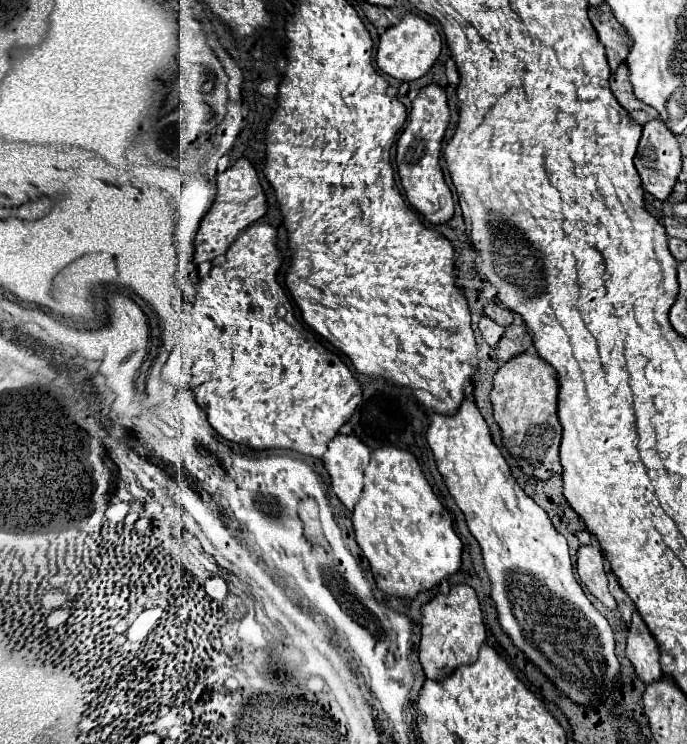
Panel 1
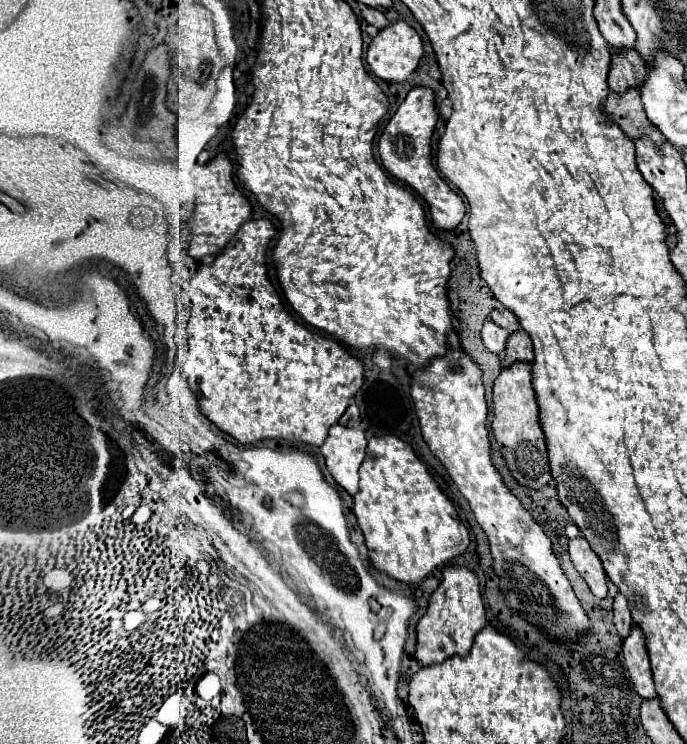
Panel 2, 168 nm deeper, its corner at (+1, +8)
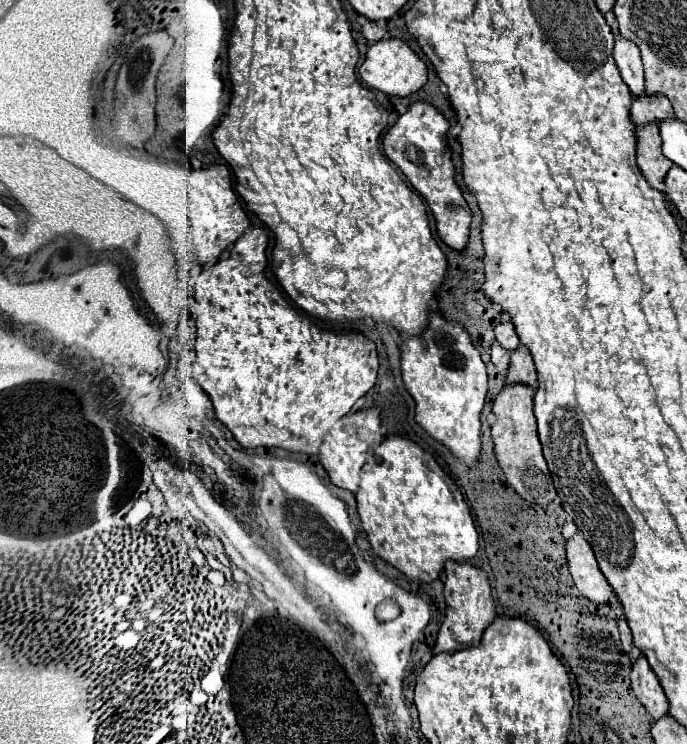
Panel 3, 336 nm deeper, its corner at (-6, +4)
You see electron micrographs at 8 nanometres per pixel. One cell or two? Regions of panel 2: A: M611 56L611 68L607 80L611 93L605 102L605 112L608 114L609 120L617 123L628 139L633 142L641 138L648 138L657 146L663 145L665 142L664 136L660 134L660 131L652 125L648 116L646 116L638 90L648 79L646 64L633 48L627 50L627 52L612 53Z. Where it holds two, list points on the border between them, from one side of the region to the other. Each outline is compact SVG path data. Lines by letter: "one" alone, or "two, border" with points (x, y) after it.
A: two, border (637, 89), (633, 87), (626, 89), (622, 93), (611, 92)

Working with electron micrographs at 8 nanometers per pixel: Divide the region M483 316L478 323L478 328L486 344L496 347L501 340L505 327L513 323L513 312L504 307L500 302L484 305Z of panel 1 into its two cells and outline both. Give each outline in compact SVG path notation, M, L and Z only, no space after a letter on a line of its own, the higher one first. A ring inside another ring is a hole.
M500 302L487 303L484 305L483 314L486 317L489 317L497 323L497 325L501 325L501 327L507 327L507 325L511 325L513 323L513 312L507 307L504 307Z
M484 314L479 321L478 326L481 336L485 339L486 344L491 345L493 348L496 347L498 341L501 340L505 328L501 327L501 325L497 325L493 319L486 317Z

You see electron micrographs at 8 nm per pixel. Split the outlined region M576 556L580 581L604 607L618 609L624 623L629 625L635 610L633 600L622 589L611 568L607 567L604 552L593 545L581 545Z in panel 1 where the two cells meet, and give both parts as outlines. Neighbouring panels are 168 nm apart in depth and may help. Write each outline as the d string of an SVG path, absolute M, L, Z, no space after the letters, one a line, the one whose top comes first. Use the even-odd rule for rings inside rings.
M581 545L576 556L576 570L580 581L604 607L617 610L617 600L608 588L607 560L604 558L604 552L593 545Z
M607 567L606 575L608 577L610 593L612 593L613 597L617 600L618 611L621 613L620 615L624 619L624 623L629 625L633 610L635 610L633 600L631 600L627 592L622 589L617 576L614 575L610 567Z

